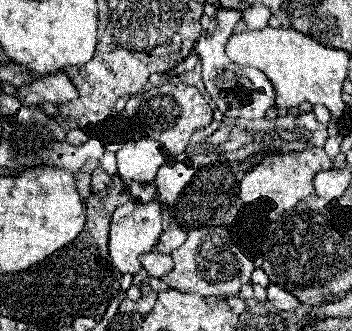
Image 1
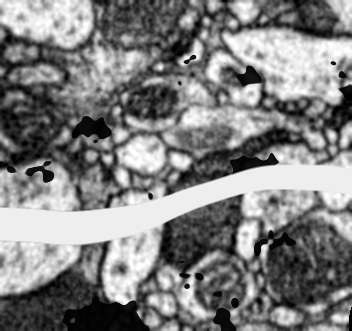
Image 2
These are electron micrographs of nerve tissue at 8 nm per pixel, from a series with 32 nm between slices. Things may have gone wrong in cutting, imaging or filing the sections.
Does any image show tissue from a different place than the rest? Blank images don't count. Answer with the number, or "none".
none

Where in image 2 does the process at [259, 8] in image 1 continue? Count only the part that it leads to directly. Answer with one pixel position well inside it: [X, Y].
[246, 10]

